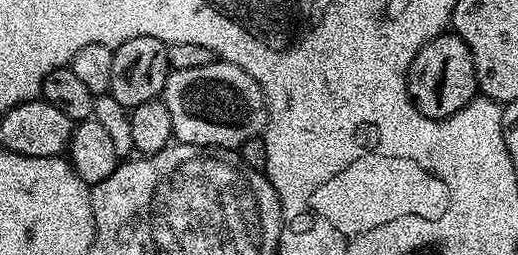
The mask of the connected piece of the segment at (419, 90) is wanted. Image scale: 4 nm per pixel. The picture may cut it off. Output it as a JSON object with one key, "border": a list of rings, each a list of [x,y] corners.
{"border":[[[443,33],[428,41],[410,63],[406,88],[416,109],[433,119],[447,119],[464,109],[464,105],[471,103],[479,94],[476,69],[468,45],[453,33]]]}

